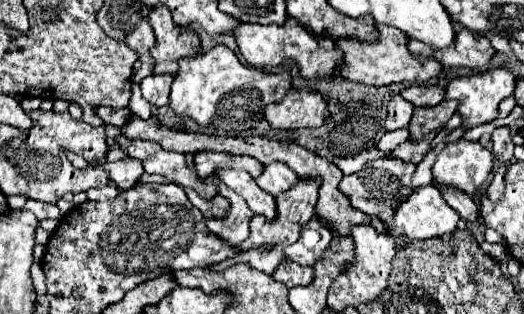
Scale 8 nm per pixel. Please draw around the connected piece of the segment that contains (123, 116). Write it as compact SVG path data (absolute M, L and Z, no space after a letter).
M96 108L96 116L104 122L104 124L112 124L112 126L124 126L128 122L128 116L130 116L130 108L124 108L124 110L114 110L114 108Z

